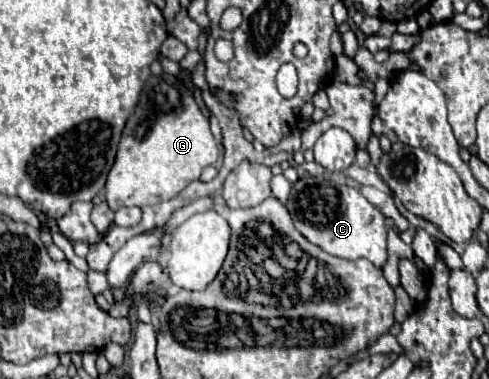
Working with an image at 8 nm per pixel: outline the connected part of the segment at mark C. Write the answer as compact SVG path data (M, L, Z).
M325 176L301 178L291 186L287 210L293 218L295 228L325 252L345 260L367 258L377 268L383 268L383 264L387 262L385 216L357 188L339 182L335 184Z

